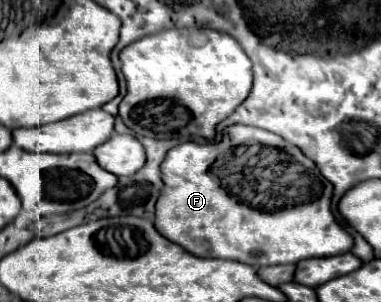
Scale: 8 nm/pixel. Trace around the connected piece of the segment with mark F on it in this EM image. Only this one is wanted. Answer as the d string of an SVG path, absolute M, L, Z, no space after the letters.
M229 126L225 128L225 136L221 142L213 144L197 144L197 142L183 142L167 152L167 158L163 160L161 166L163 174L163 194L159 194L159 202L155 204L155 228L159 234L163 234L167 240L179 244L187 252L203 258L221 258L221 260L237 260L243 264L251 266L271 266L271 264L297 264L299 260L305 258L321 258L321 256L335 256L335 254L345 254L353 246L353 238L339 226L335 216L331 214L331 192L333 186L319 174L317 166L313 160L309 160L297 146L287 144L281 136L275 136L267 130L261 128L251 128L251 126Z

